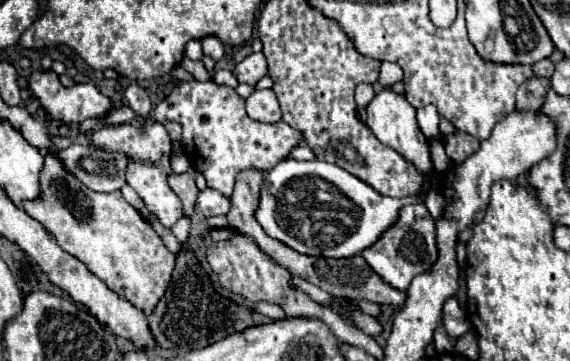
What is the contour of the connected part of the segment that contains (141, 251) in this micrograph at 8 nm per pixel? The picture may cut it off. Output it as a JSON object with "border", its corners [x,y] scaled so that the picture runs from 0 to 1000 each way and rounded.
{"border":[[[96,427],[79,432],[79,465],[72,476],[72,526],[75,537],[68,554],[40,560],[44,587],[54,604],[61,604],[79,637],[86,637],[114,698],[142,720],[156,753],[163,753],[174,776],[181,776],[191,803],[198,803],[216,831],[226,831],[233,848],[240,848],[254,870],[265,870],[296,792],[296,770],[307,737],[307,709],[286,681],[282,659],[244,598],[244,587],[216,548],[209,526],[191,532],[191,537],[174,537],[174,532],[156,526],[149,510],[142,510],[128,482],[121,482],[111,465],[111,454],[104,449]]]}

